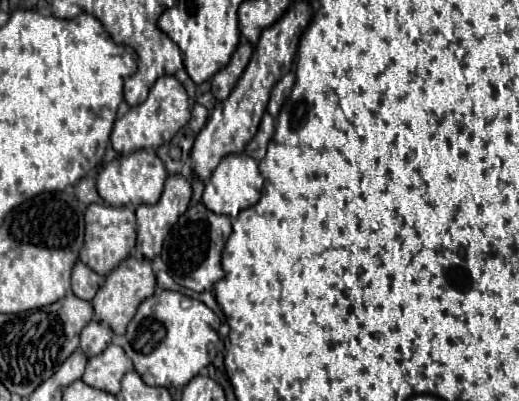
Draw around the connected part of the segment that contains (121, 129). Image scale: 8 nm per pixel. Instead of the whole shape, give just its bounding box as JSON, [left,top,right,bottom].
[111,75,191,153]

